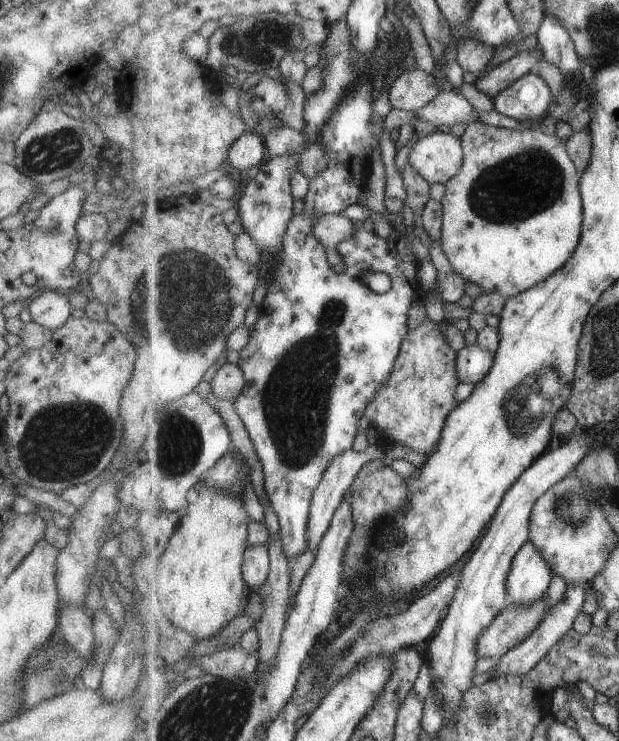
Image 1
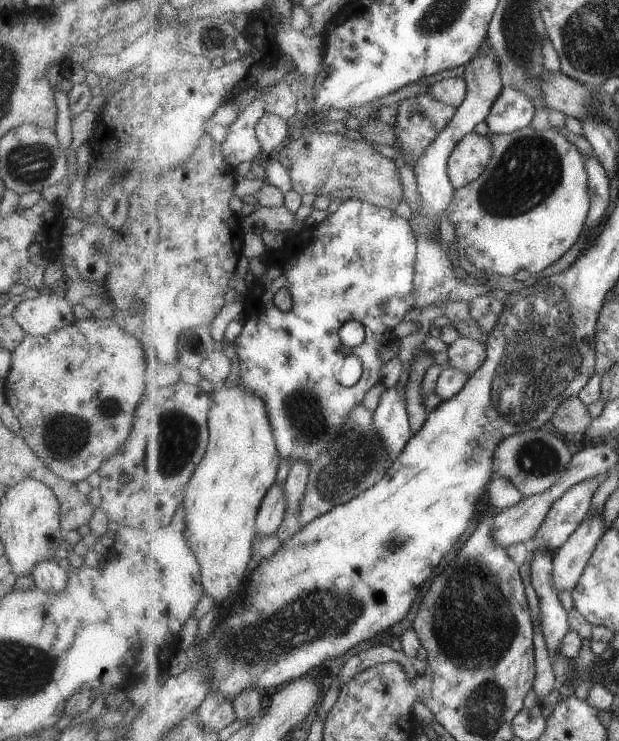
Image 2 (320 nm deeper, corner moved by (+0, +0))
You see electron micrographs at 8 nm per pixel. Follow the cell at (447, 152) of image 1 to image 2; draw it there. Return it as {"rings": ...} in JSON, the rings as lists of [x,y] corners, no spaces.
{"rings":[[[469,133],[450,154],[448,175],[455,190],[474,183],[486,170],[494,156],[494,144],[489,134]]]}

